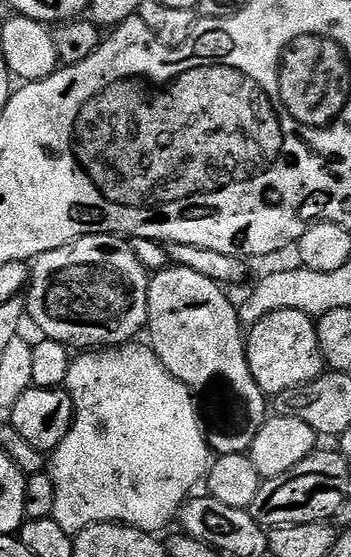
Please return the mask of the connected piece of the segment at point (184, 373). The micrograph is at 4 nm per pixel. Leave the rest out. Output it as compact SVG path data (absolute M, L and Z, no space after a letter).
M168 266L162 272L154 273L150 282L146 326L146 331L151 332L149 347L155 351L169 374L195 393L212 453L221 456L246 453L253 438L257 438L261 426L267 421L269 400L261 386L257 386L253 370L249 370L245 328L239 325L241 317L238 307L234 303L231 305L230 298L223 293L226 292L224 285L205 278L205 274L197 274L197 270Z

